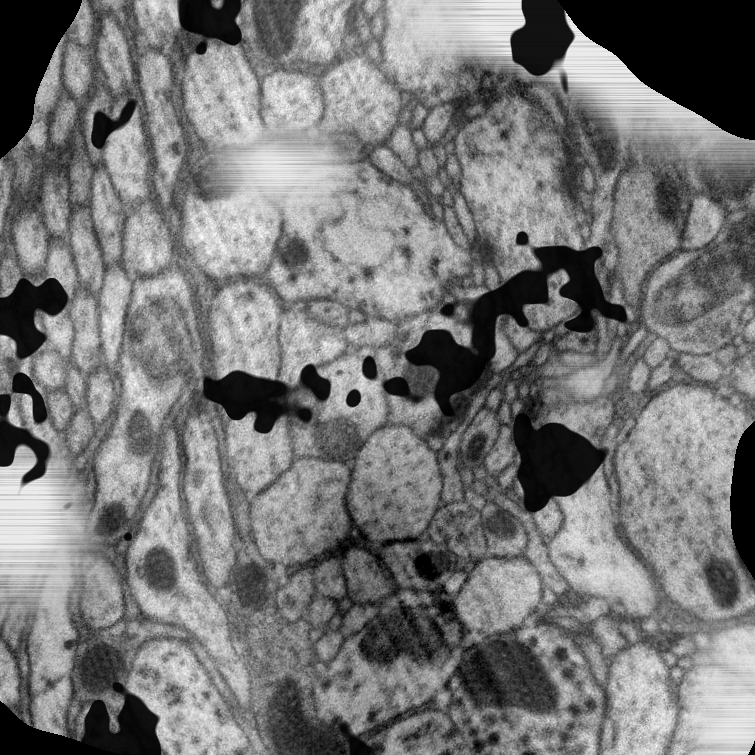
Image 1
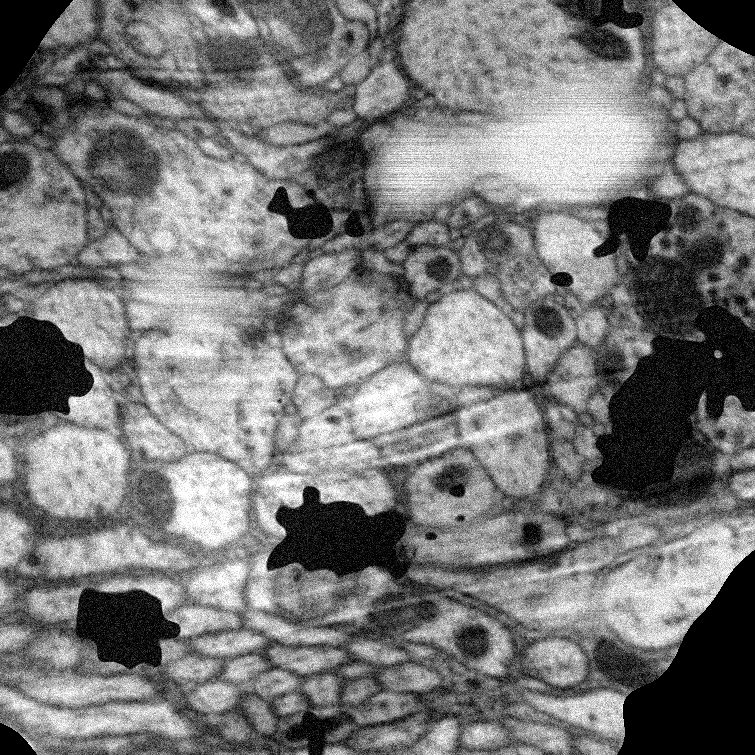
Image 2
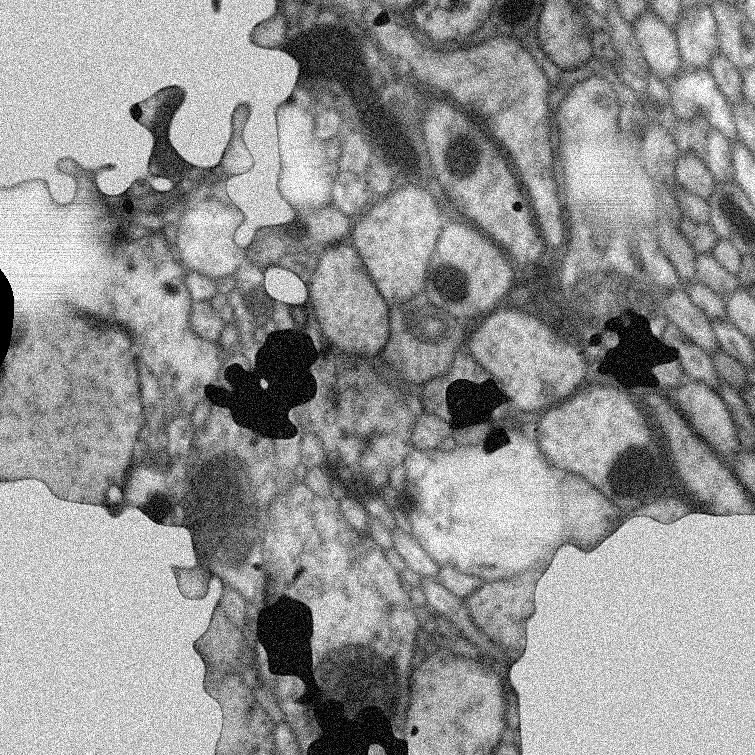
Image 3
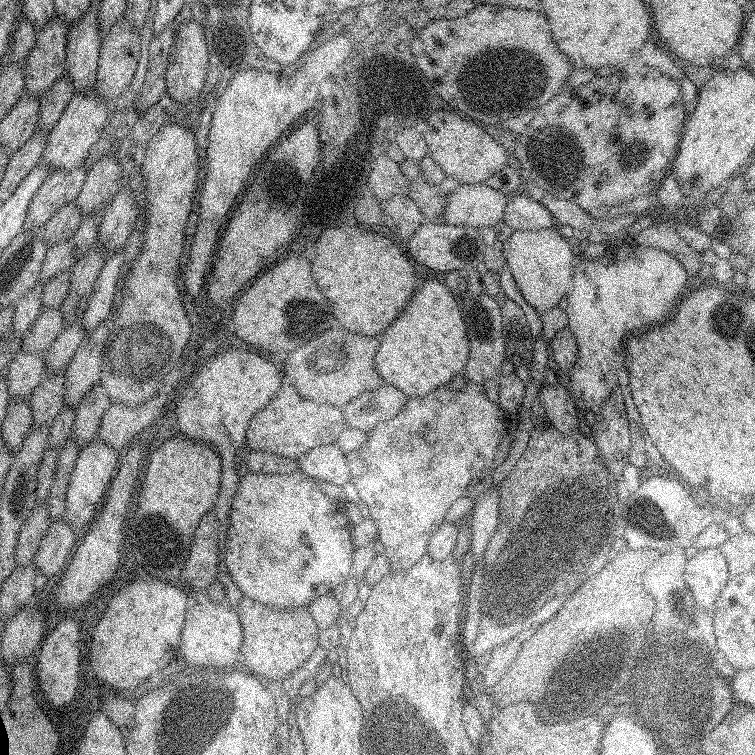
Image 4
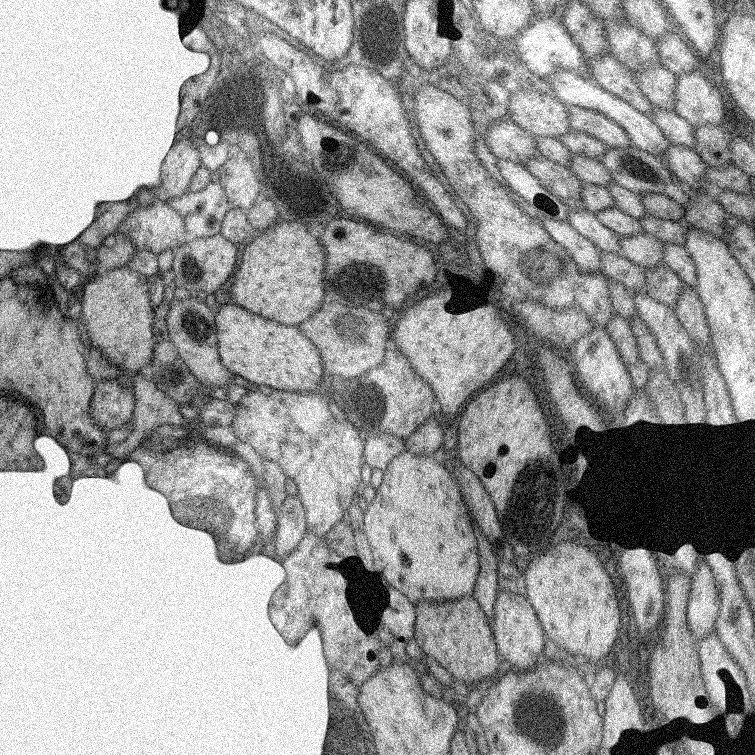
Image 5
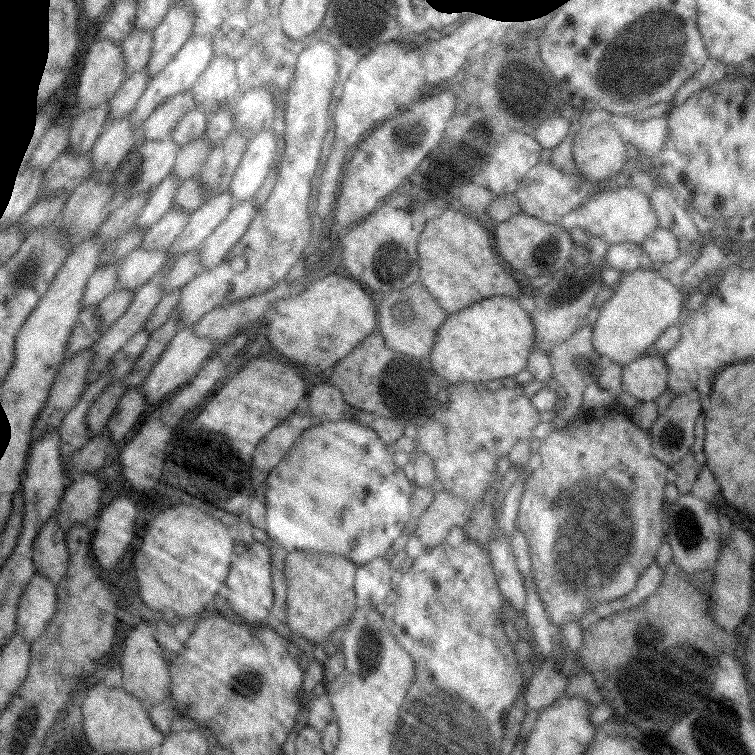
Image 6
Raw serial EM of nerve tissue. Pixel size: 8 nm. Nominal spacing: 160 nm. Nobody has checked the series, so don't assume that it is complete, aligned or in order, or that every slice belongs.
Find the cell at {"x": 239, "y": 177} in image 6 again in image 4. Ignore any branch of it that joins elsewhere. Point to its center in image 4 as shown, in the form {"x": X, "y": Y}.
{"x": 97, "y": 311}

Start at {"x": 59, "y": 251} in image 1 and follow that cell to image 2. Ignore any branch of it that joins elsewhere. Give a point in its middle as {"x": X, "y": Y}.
{"x": 249, "y": 667}

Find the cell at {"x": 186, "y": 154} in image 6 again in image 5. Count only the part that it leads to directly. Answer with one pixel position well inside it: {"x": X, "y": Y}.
{"x": 588, "y": 170}

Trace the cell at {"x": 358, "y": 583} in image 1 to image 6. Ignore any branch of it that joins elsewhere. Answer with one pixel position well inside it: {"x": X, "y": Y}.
{"x": 625, "y": 215}

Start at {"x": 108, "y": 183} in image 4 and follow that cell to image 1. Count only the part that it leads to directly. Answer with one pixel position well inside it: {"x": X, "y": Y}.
{"x": 76, "y": 433}

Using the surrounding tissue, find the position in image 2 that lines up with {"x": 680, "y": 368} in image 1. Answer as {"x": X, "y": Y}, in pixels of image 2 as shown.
{"x": 378, "y": 44}

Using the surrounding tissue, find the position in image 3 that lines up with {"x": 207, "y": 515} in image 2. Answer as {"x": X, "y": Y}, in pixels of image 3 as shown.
{"x": 615, "y": 429}

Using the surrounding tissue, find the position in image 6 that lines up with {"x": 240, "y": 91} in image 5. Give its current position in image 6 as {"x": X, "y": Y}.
{"x": 520, "y": 74}

